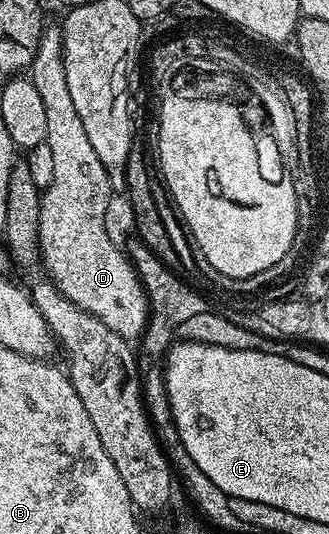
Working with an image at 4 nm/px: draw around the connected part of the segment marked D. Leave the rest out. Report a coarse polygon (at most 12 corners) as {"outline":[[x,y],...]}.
{"outline":[[62,30],[30,68],[54,181],[40,262],[78,309],[139,340],[147,293],[108,236],[114,195],[66,82]]}

